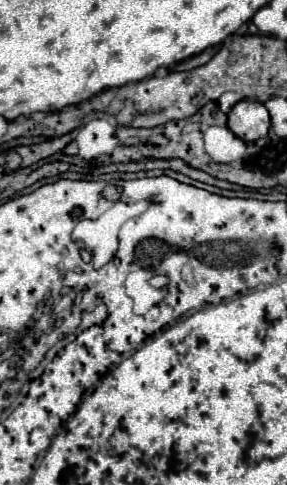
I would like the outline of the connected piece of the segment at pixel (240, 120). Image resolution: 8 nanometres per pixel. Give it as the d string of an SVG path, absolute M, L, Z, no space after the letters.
M249 100L237 102L229 112L229 128L245 142L255 142L269 132L269 112L263 104L251 104Z

